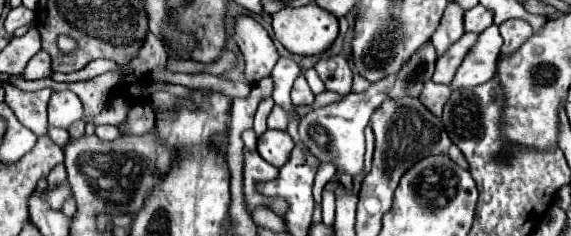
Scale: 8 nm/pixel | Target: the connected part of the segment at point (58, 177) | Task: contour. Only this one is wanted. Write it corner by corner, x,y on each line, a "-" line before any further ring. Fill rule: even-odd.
60,163
49,173
49,179
47,179
47,189
45,189
45,191
49,191
49,187
53,187
53,183
63,183
65,179
67,179
65,165
64,163

